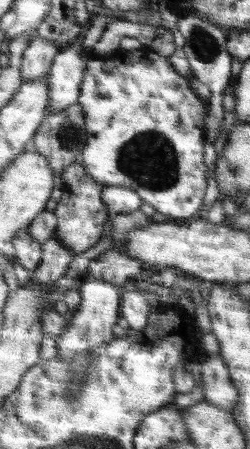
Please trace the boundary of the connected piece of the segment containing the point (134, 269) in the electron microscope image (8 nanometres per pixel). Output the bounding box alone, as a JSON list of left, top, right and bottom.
[87,249,148,287]

